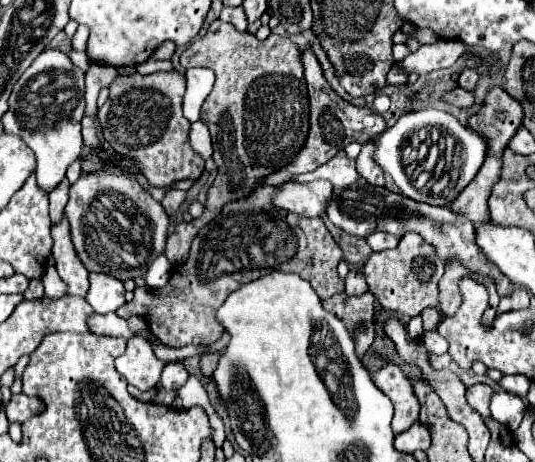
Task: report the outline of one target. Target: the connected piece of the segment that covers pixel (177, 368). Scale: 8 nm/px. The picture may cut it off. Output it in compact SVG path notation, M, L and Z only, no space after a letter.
M167 363L161 375L161 387L165 389L179 389L187 381L189 373L183 363Z

